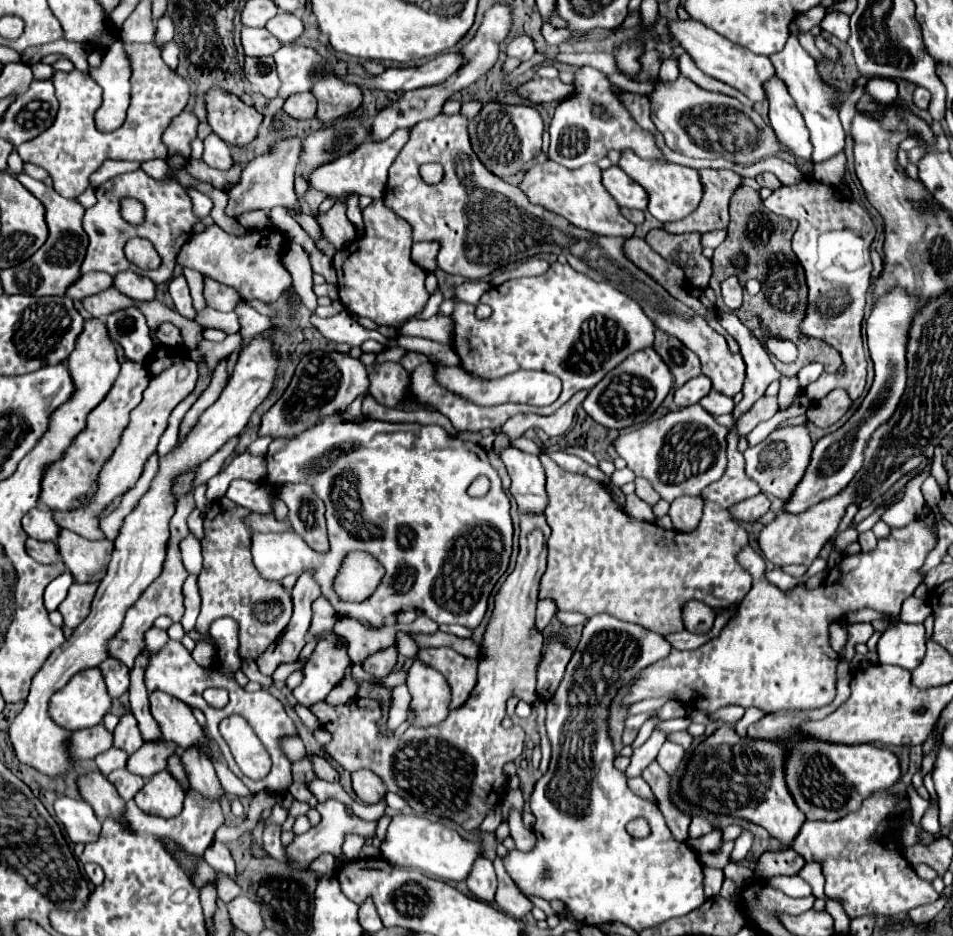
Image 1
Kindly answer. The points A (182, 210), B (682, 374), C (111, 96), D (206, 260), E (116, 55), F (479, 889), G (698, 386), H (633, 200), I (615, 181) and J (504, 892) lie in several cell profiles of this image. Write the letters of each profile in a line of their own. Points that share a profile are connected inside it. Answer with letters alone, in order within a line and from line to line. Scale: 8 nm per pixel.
A
B
C E
D
F
G
H I
J

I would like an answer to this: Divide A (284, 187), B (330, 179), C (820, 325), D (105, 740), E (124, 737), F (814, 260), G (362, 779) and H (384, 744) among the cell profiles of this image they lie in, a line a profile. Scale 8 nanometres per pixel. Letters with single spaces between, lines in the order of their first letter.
A
B
C F
D
E
G
H

